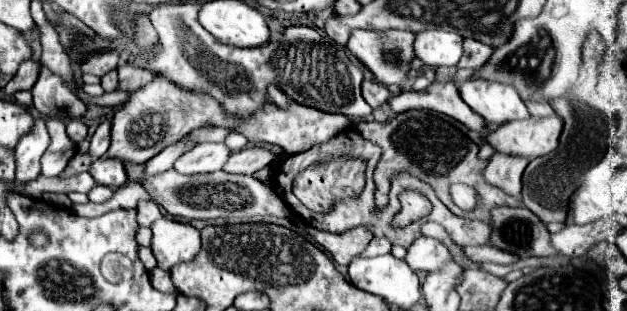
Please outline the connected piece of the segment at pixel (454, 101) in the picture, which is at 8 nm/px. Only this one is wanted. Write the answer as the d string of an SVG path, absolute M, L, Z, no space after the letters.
M433 82L427 90L421 92L413 92L413 90L401 92L399 96L393 96L389 100L389 110L391 114L401 114L407 110L431 110L431 112L451 116L471 130L481 132L485 128L485 120L473 110L469 110L465 102L461 102L459 90L453 82L447 84Z

